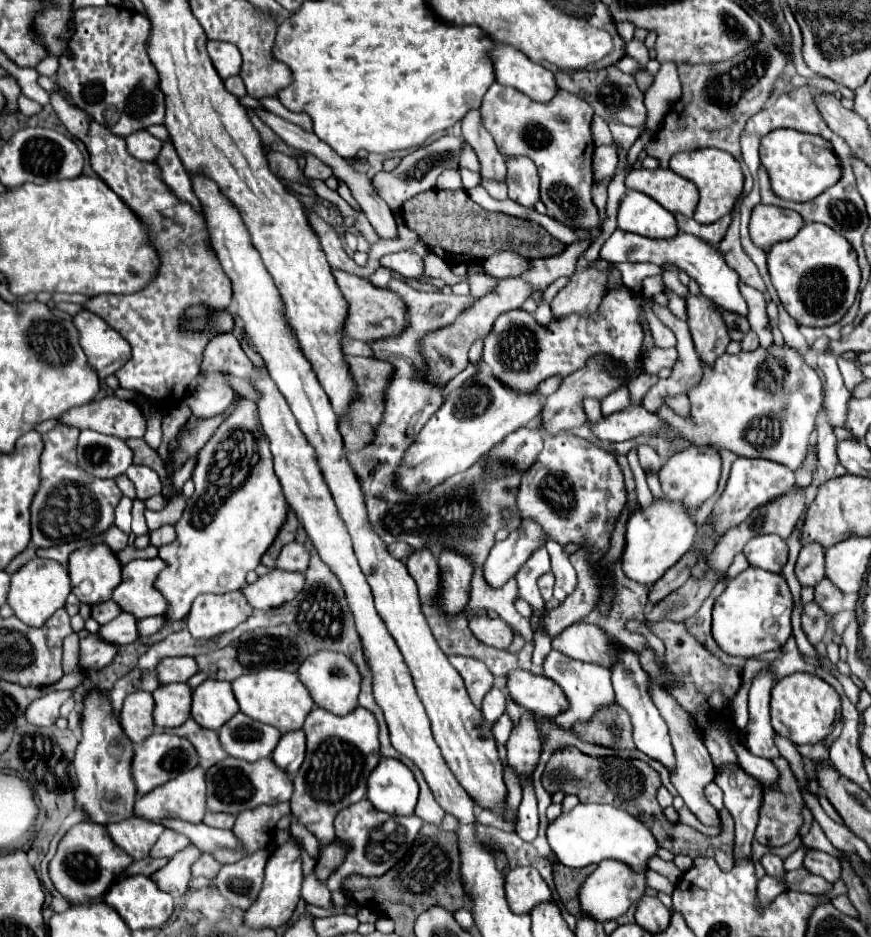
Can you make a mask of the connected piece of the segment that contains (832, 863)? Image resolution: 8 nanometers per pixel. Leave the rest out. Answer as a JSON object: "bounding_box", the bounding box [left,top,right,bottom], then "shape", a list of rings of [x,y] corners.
{"bounding_box":[803,848,841,884],"shape":[[[807,848],[803,866],[805,866],[811,874],[823,876],[823,878],[825,878],[827,882],[831,882],[831,884],[837,882],[837,880],[839,880],[839,874],[841,874],[841,866],[839,866],[837,856],[825,854],[825,852],[815,850],[815,848]]]}

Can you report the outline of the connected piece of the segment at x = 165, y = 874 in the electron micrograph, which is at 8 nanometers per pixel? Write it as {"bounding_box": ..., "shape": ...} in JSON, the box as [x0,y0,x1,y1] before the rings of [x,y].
{"bounding_box":[151,844,203,900],"shape":[[[189,844],[187,848],[179,850],[173,858],[169,858],[169,862],[151,876],[153,882],[159,884],[161,890],[169,892],[175,900],[179,900],[191,880],[191,866],[195,860],[199,860],[201,854],[203,852],[197,846]]]}

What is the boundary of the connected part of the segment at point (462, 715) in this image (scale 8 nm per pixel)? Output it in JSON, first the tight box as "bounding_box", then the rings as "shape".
{"bounding_box":[191,176,507,814],"shape":[[[191,176],[195,196],[201,200],[207,228],[211,236],[211,244],[217,252],[217,258],[225,270],[225,274],[233,282],[233,312],[237,312],[247,328],[247,336],[251,338],[253,346],[259,348],[259,354],[267,362],[267,370],[289,402],[303,434],[307,436],[309,444],[317,450],[317,460],[323,472],[323,478],[335,498],[335,504],[341,512],[341,518],[345,520],[349,534],[353,538],[355,556],[359,558],[359,566],[363,568],[369,586],[373,590],[375,608],[379,616],[383,618],[389,634],[395,638],[405,664],[411,670],[413,684],[417,688],[417,694],[427,710],[427,716],[431,720],[433,738],[441,748],[441,754],[455,774],[457,782],[465,788],[465,792],[475,800],[477,806],[483,810],[489,810],[493,814],[507,814],[507,788],[503,782],[503,762],[497,752],[497,742],[493,736],[493,730],[481,716],[481,710],[473,706],[473,702],[467,696],[463,678],[459,672],[449,664],[447,656],[437,646],[431,628],[421,612],[421,602],[417,596],[417,586],[413,578],[409,576],[407,566],[403,560],[393,558],[387,552],[387,546],[381,538],[367,526],[367,514],[363,506],[363,492],[359,486],[359,480],[355,478],[351,466],[347,466],[345,450],[343,450],[343,438],[337,430],[337,418],[333,414],[331,402],[317,382],[315,372],[311,370],[311,364],[303,354],[299,352],[299,344],[295,344],[295,338],[285,322],[281,298],[277,294],[277,288],[267,274],[259,252],[249,240],[247,228],[243,226],[243,220],[239,218],[239,212],[235,206],[231,206],[223,194],[219,194],[219,188],[203,176]]]}

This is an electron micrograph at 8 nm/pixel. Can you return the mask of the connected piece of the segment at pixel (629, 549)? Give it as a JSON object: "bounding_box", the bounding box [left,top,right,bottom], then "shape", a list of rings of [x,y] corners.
{"bounding_box":[623,498,697,584],"shape":[[[655,498],[651,506],[639,508],[627,522],[627,546],[623,552],[625,574],[641,584],[655,584],[667,568],[675,566],[695,544],[697,526],[689,516],[689,508],[683,502],[669,498]]]}

